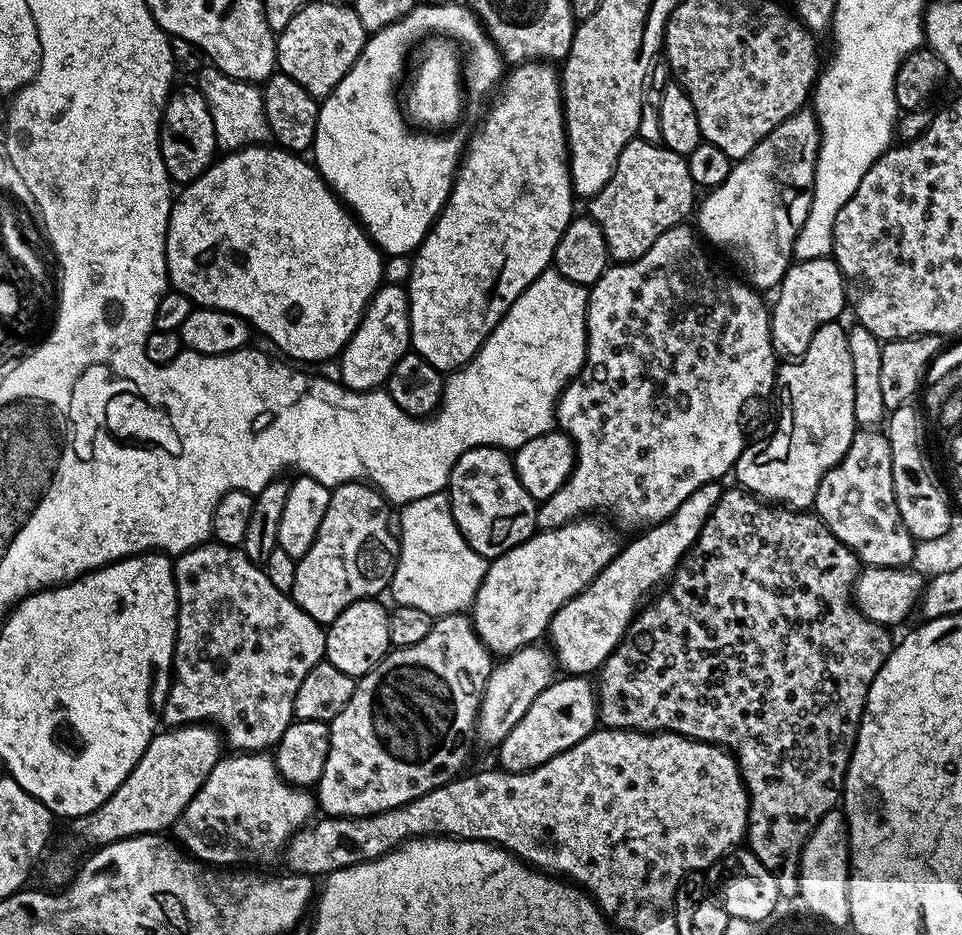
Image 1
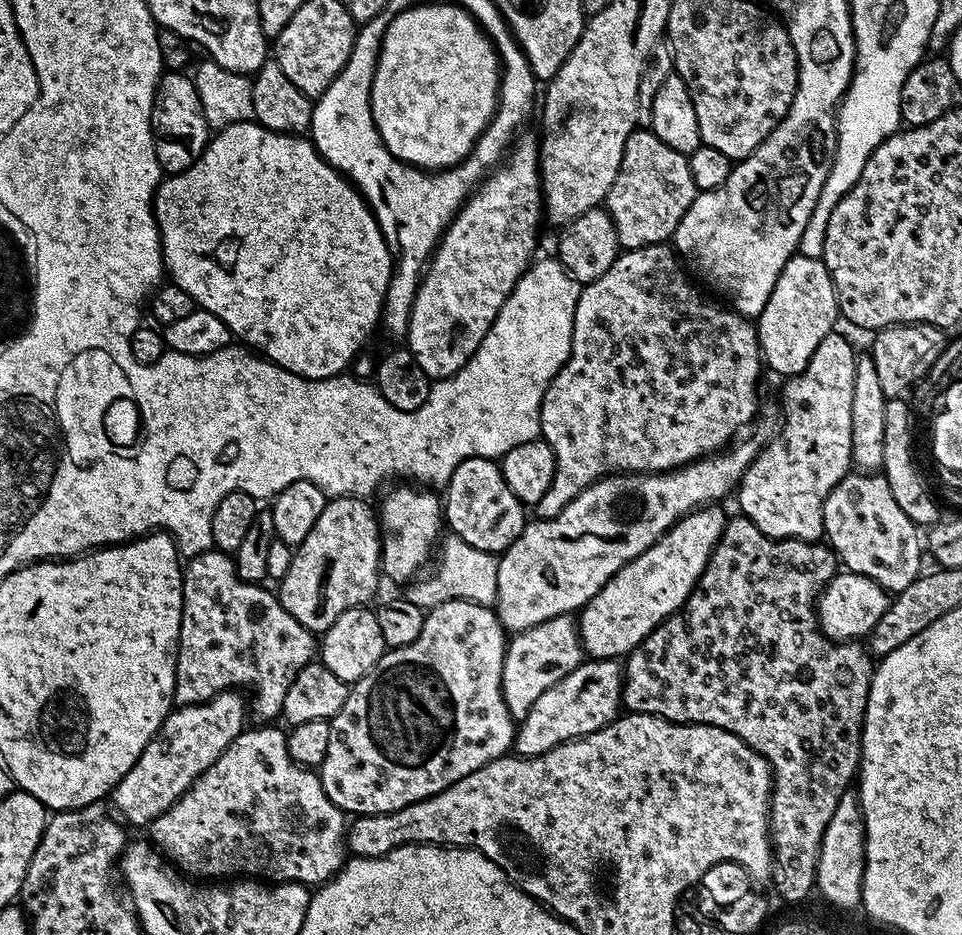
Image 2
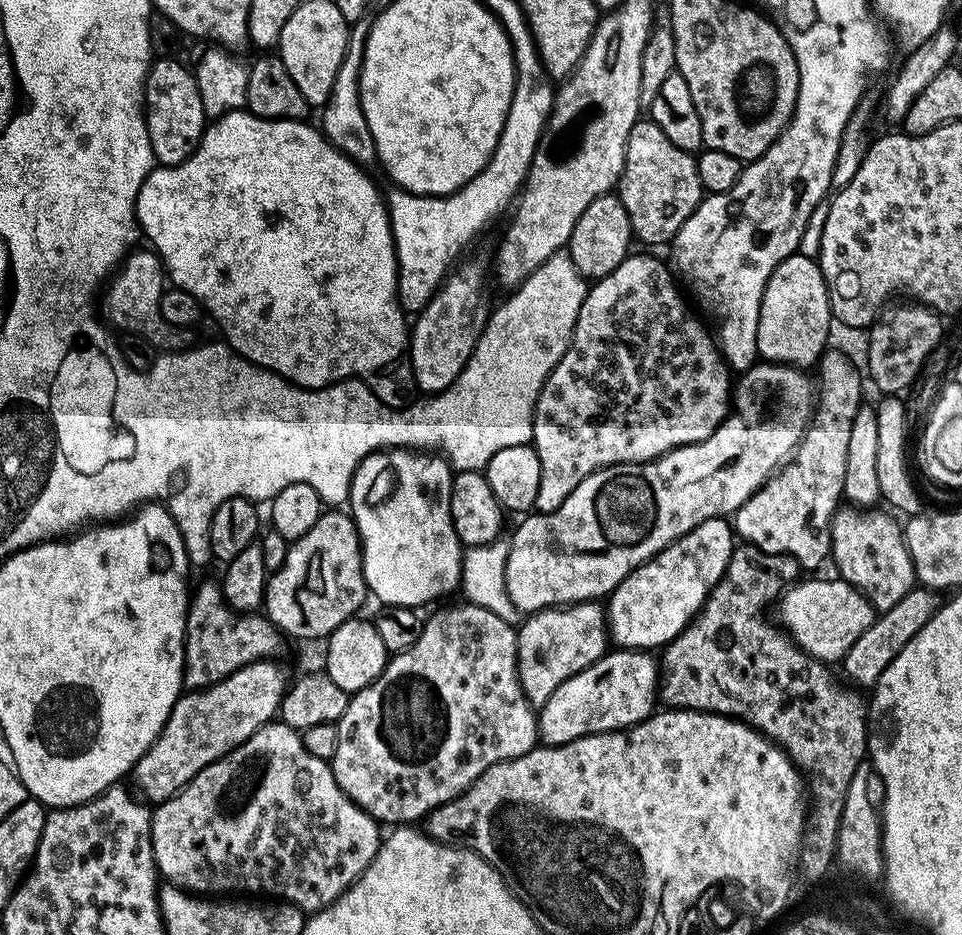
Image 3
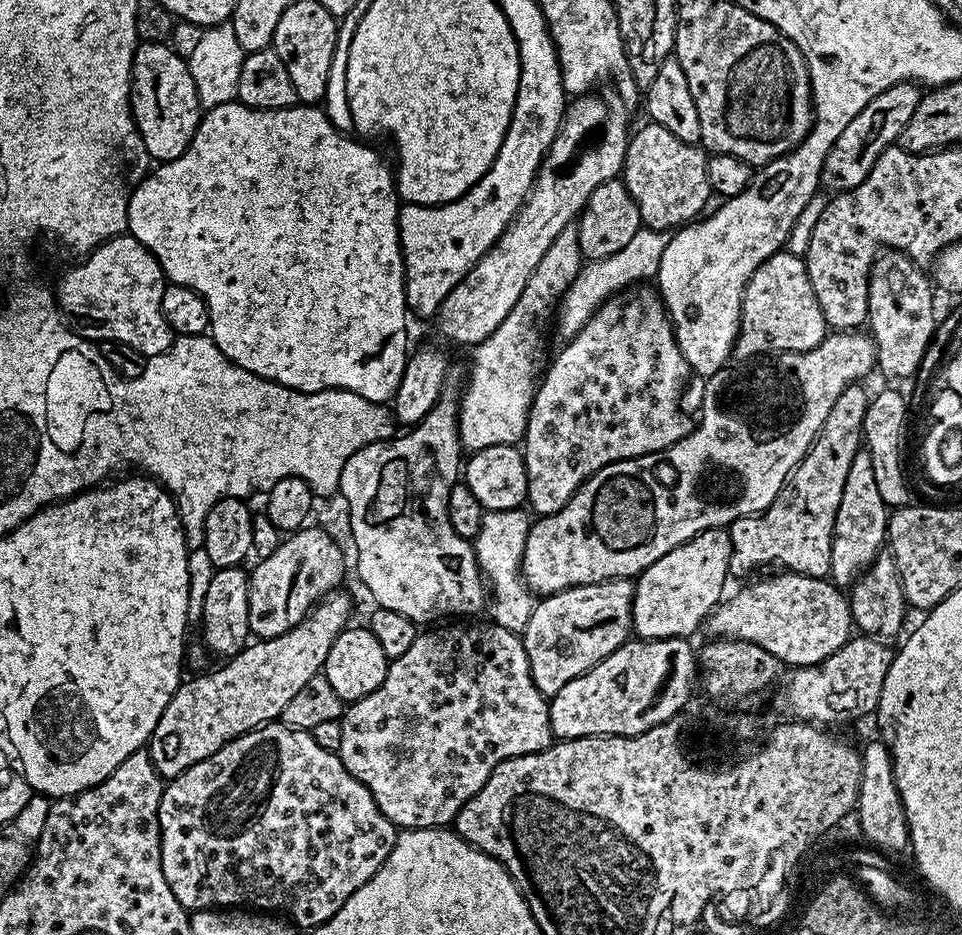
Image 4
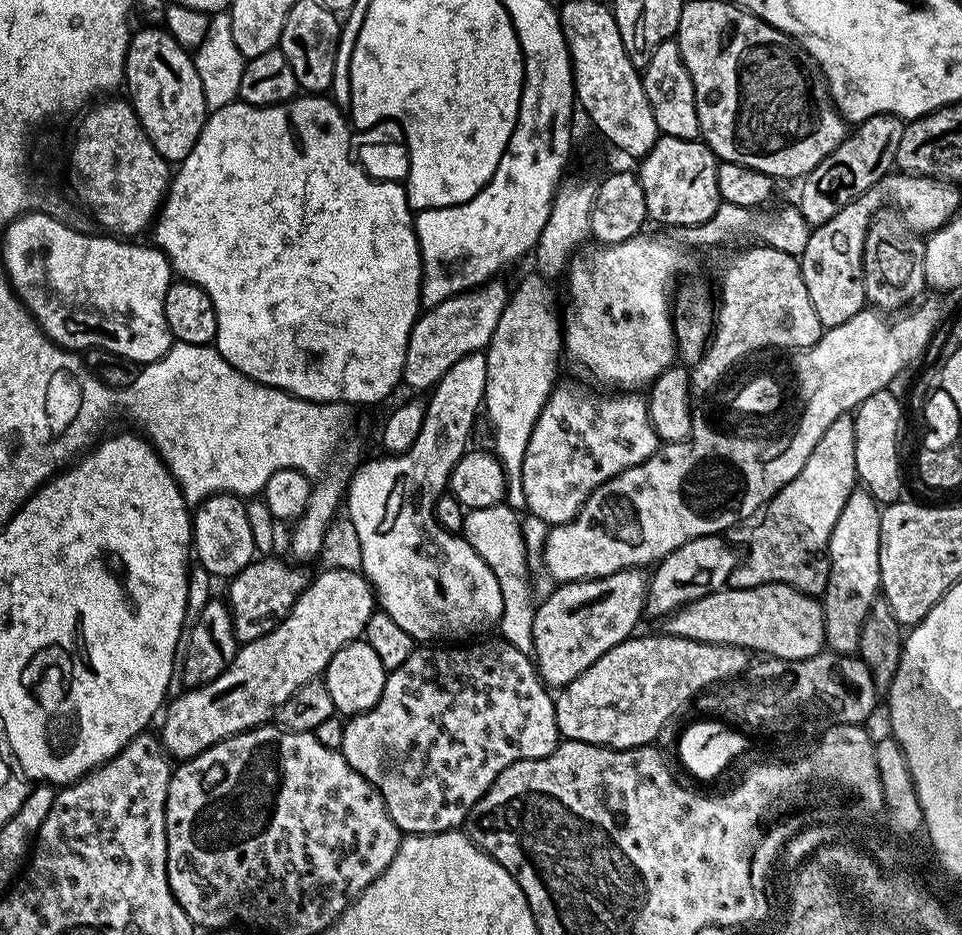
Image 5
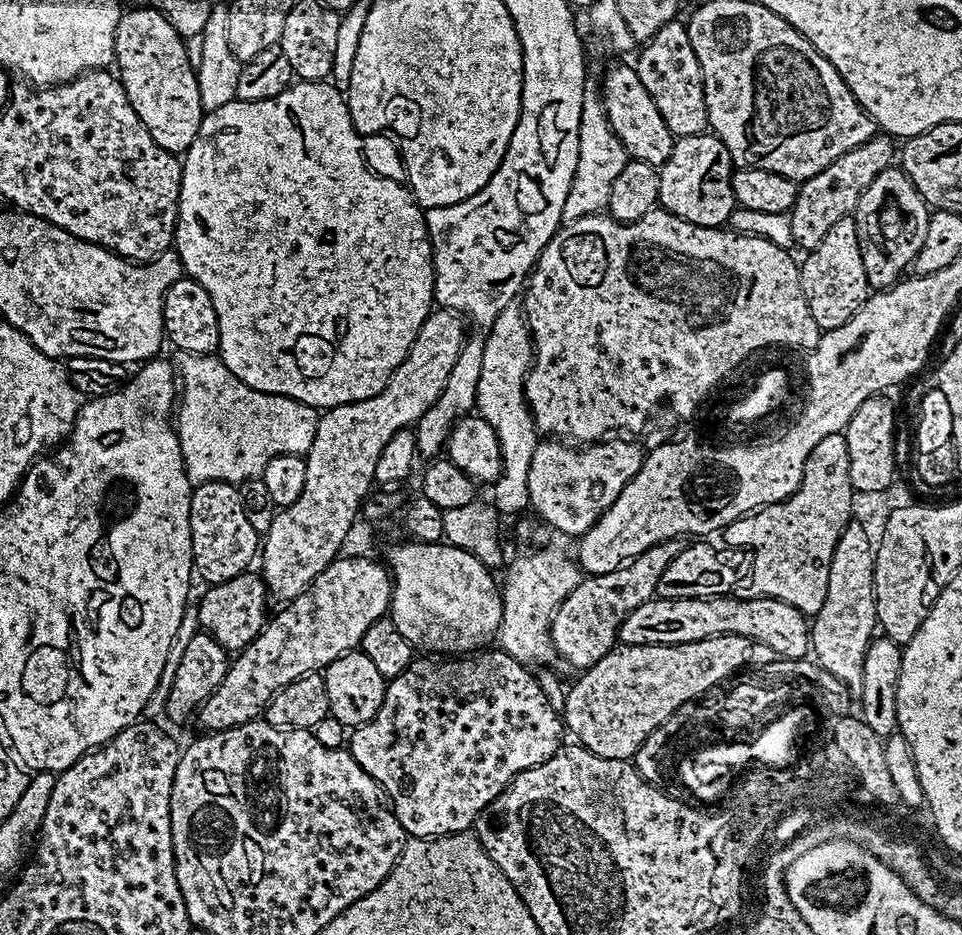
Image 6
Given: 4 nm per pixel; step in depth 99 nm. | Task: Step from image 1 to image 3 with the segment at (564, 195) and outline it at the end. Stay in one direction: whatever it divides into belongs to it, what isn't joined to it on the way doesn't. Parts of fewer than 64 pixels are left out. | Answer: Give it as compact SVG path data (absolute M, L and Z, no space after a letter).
M463 264L445 279L410 328L412 375L417 389L424 394L445 392L456 381L488 324L490 307L484 289L484 268L480 264Z

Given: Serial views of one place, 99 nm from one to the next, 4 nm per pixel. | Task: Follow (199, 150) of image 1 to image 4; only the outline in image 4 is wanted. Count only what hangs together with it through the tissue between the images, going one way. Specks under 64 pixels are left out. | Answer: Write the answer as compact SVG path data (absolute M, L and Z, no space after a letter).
M141 43L132 63L132 118L149 157L163 162L178 158L190 146L200 125L202 109L188 61L167 43Z

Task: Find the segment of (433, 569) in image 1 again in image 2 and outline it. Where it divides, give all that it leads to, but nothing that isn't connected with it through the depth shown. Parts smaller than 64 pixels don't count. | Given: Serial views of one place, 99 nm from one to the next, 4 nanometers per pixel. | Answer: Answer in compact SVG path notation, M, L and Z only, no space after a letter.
M448 534L443 537L438 548L436 563L438 568L432 577L425 575L413 581L404 592L404 598L419 608L431 610L443 601L472 600L476 604L491 607L496 601L498 582L498 558L495 553L478 550L464 539Z

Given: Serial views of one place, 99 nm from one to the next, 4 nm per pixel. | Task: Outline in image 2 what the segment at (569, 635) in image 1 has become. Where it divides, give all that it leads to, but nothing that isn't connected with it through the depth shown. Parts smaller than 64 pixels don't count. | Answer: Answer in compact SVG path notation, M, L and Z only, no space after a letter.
M719 503L705 504L677 520L658 538L658 542L654 542L654 546L638 554L638 558L634 558L629 564L624 564L622 570L613 574L606 586L602 586L602 590L598 590L598 594L594 594L594 598L590 598L590 602L579 609L580 642L589 657L597 660L627 657L660 623L673 616L688 601L689 594L696 589L696 583L700 581L700 575L706 570L714 546L724 533L726 515L724 516L720 507Z

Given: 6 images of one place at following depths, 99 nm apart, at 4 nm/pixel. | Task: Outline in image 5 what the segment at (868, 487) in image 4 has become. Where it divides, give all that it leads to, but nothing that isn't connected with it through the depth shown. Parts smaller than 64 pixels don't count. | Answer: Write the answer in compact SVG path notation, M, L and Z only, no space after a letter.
M862 486L852 489L828 543L828 581L822 593L824 643L833 652L852 654L859 649L862 626L880 591L880 509Z

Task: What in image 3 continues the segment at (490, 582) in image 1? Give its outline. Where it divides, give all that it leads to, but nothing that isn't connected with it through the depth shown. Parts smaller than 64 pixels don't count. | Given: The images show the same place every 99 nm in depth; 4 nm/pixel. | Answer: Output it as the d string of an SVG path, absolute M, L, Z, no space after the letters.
M757 362L739 377L740 384L744 388L757 388L758 391L764 392L770 387L776 391L776 397L772 400L772 409L764 416L764 400L758 393L752 392L744 400L744 409L741 410L740 416L729 414L724 417L724 421L700 444L687 444L681 448L676 448L666 455L658 457L656 460L648 460L644 464L612 464L608 468L599 468L594 474L590 474L578 486L574 486L574 494L558 506L558 510L553 512L533 511L525 515L524 520L516 528L516 533L510 536L509 557L506 558L505 582L506 593L509 594L511 602L517 607L522 614L531 614L533 612L543 612L546 608L555 608L557 606L567 606L569 604L578 604L581 602L592 602L597 598L607 597L616 589L616 587L632 573L639 564L644 564L652 556L658 555L660 551L678 539L685 536L694 526L698 526L703 520L710 518L728 518L736 513L745 502L753 496L760 487L772 476L791 457L793 451L800 445L800 440L812 419L814 411L814 384L808 381L809 373L795 366L787 364L773 364L771 362Z

